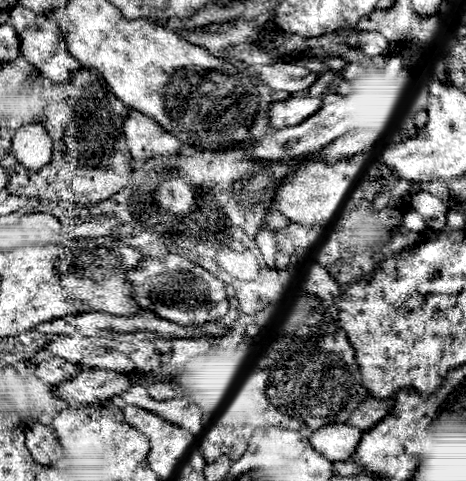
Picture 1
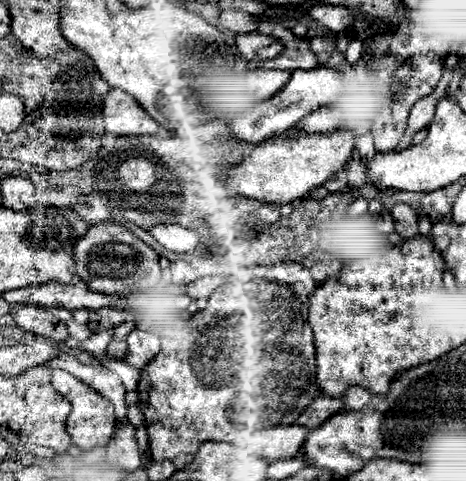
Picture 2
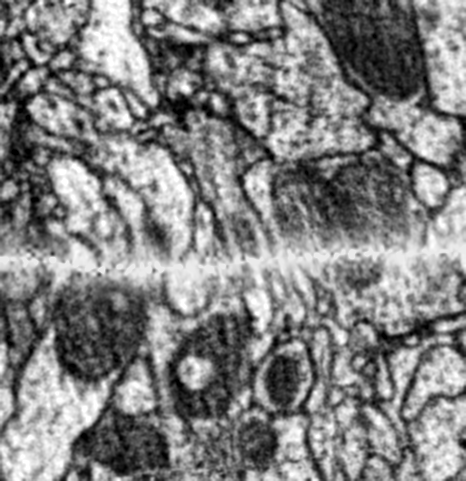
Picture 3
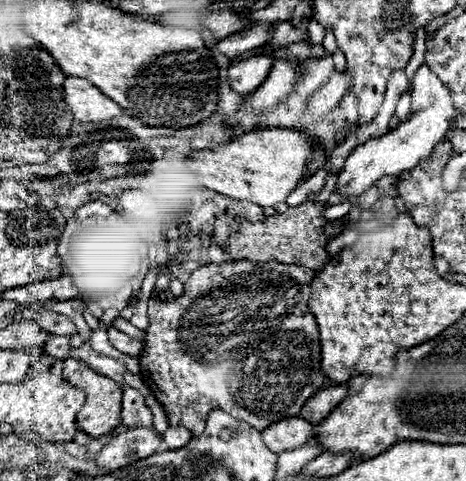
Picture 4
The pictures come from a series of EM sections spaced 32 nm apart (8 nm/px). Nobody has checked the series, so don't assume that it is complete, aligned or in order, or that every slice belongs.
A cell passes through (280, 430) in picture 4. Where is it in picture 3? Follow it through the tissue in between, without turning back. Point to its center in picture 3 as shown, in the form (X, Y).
(431, 183)

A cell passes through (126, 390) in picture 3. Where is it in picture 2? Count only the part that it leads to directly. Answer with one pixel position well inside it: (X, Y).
(123, 117)

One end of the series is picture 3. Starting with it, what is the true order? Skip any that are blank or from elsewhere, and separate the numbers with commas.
3, 1, 2, 4

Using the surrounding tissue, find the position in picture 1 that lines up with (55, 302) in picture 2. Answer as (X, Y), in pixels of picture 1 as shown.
(107, 334)

